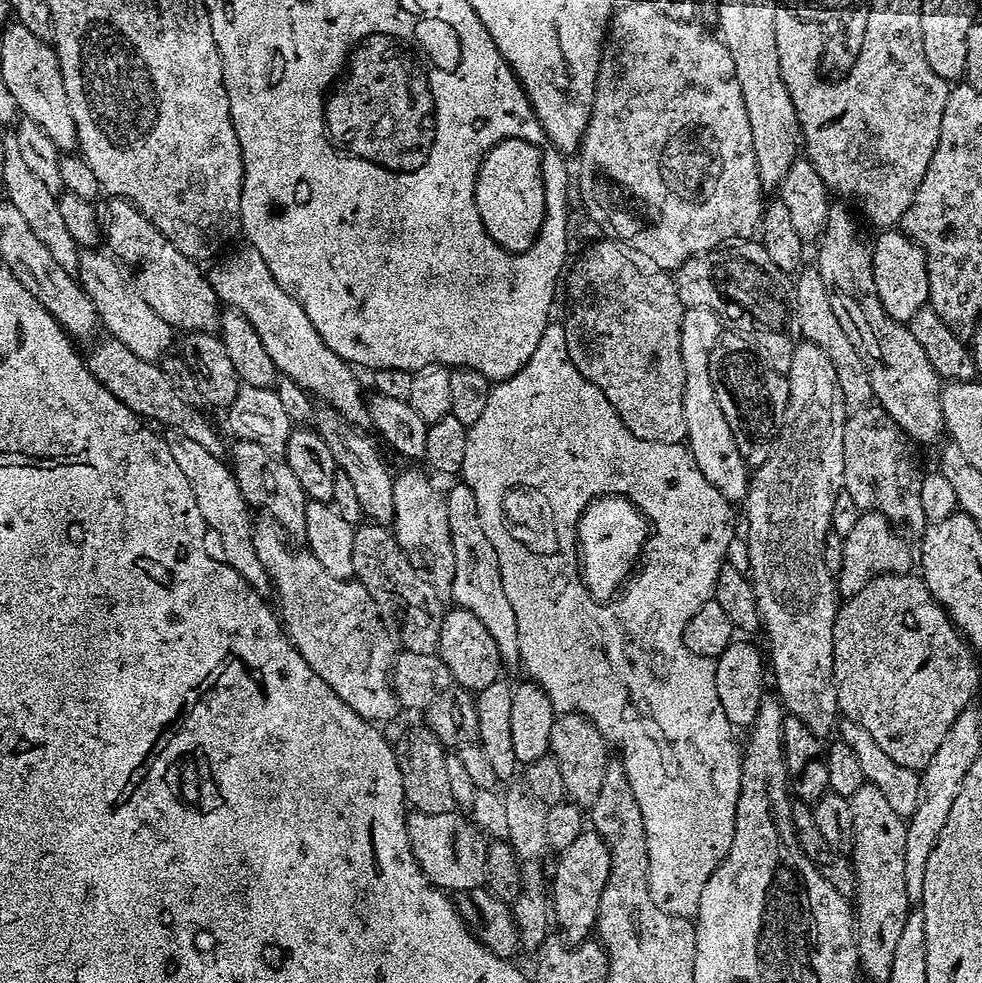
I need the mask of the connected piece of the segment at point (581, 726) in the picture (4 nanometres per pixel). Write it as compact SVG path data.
M579 714L557 715L555 722L550 726L549 753L558 762L558 774L562 774L564 791L567 799L581 810L591 809L592 804L598 798L598 794L604 791L608 772L609 745L595 726Z

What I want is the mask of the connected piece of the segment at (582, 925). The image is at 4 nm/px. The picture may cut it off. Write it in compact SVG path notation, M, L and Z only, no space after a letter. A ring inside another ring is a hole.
M585 830L574 838L571 846L555 857L556 869L550 872L550 912L554 924L560 927L559 935L569 945L587 941L596 927L596 915L610 874L610 856L604 839L594 830Z

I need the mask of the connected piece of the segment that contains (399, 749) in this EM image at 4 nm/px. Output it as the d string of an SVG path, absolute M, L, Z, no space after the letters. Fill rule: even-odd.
M418 724L403 732L396 742L394 756L402 780L403 797L412 804L415 811L434 814L450 814L455 811L453 790L454 774L450 772L444 752L445 745L427 726Z

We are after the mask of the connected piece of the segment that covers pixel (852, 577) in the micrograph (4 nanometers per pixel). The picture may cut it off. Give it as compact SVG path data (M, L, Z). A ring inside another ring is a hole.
M875 510L861 511L854 526L850 526L850 534L842 538L842 564L838 573L838 592L841 597L858 594L858 590L867 586L875 576L904 574L911 569L908 568L911 564L913 567L913 553L912 556L908 553L908 548L899 535L903 536L889 524L882 513Z

